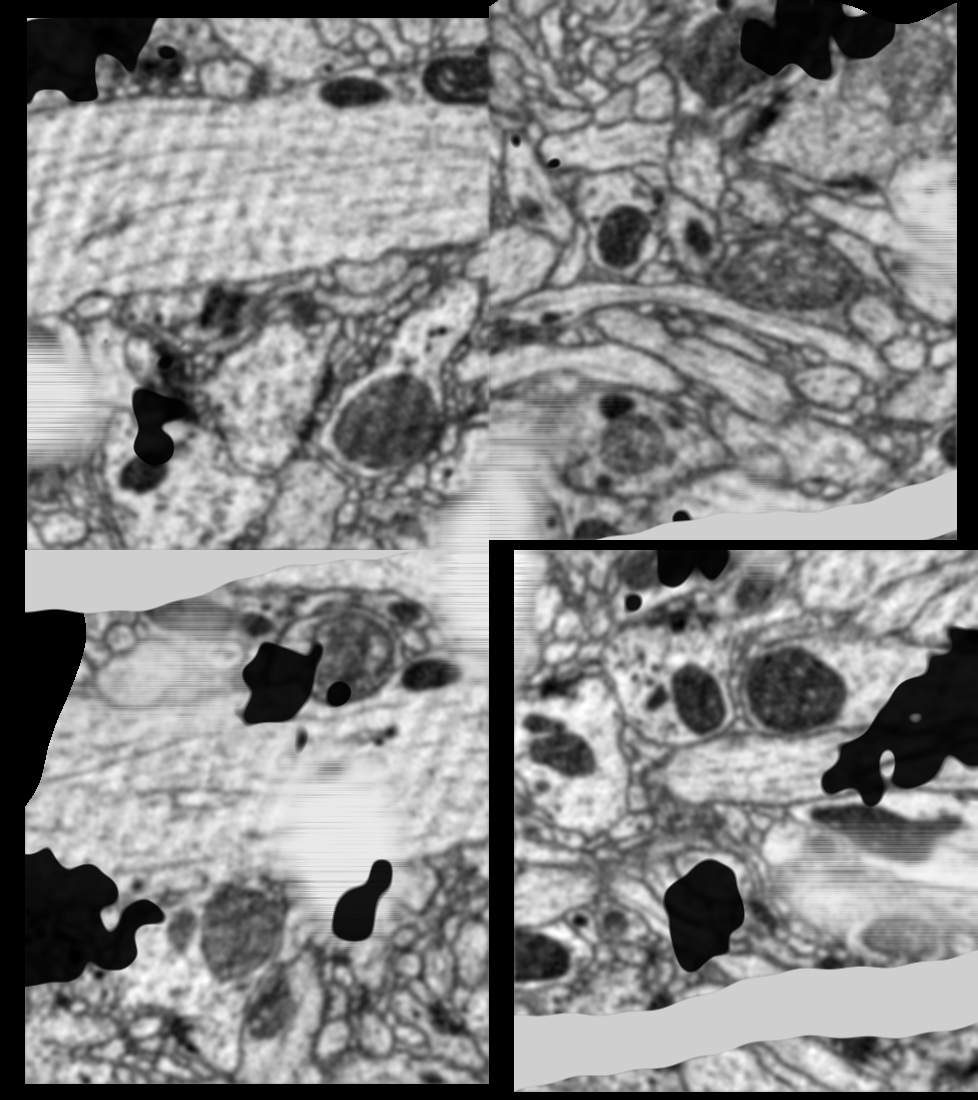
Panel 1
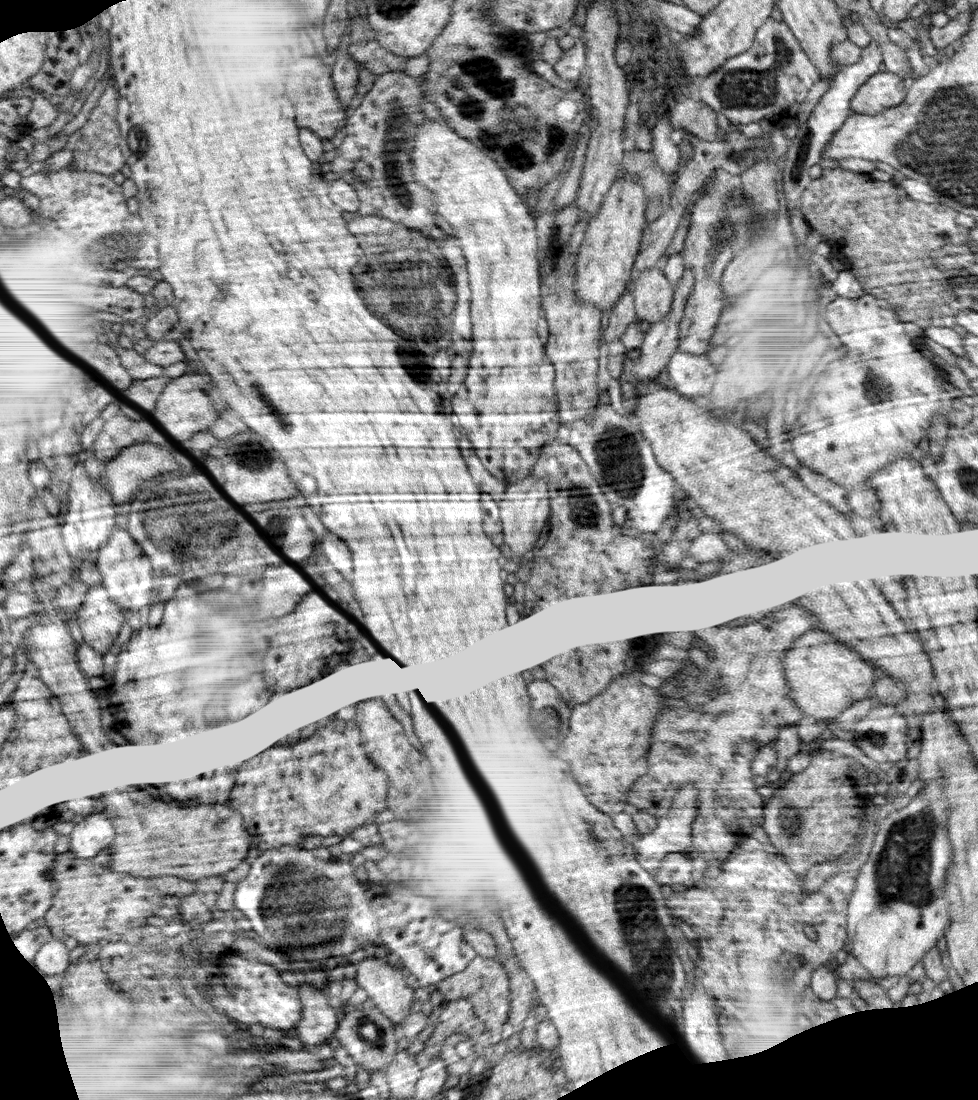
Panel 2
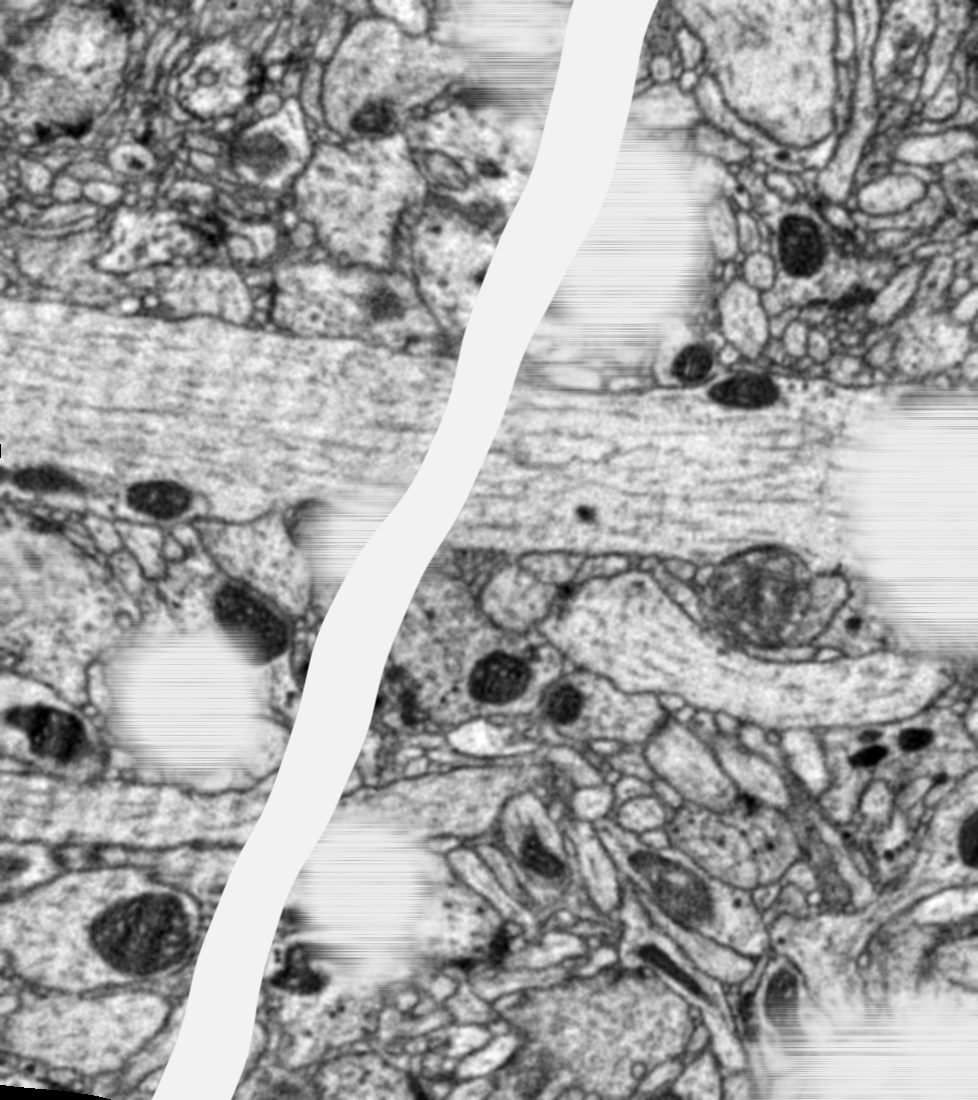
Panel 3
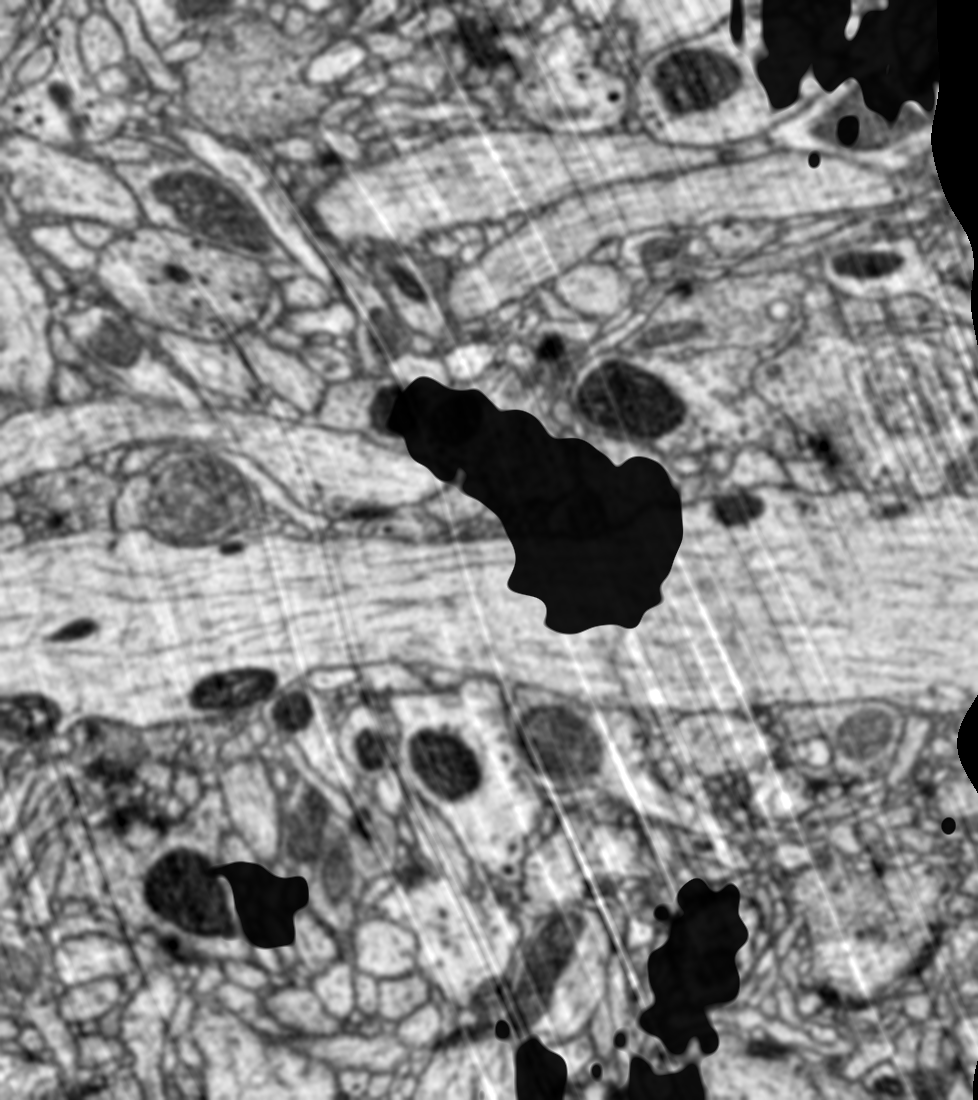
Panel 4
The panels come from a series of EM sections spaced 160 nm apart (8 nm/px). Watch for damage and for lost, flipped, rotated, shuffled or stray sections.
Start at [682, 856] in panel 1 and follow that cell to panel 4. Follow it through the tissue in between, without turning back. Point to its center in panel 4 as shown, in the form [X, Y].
[596, 289]

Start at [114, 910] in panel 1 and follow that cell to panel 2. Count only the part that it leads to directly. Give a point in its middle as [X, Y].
[104, 158]

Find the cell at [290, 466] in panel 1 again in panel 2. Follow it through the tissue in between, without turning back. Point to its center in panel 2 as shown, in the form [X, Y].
[159, 841]

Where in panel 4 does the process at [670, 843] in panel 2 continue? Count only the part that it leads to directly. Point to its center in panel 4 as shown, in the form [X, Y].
[752, 466]

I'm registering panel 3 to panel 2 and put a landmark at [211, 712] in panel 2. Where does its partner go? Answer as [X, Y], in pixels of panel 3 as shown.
[451, 166]

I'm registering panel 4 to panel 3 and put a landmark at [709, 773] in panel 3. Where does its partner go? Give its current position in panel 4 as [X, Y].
[225, 342]

